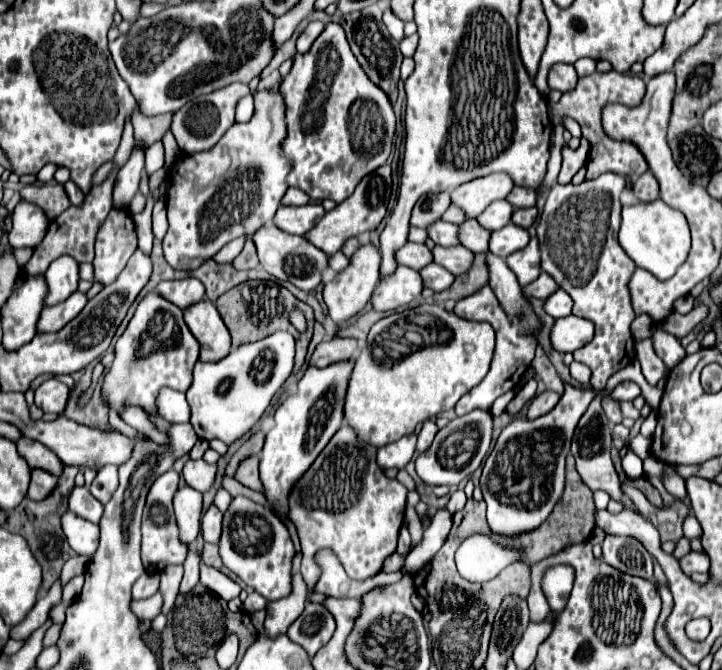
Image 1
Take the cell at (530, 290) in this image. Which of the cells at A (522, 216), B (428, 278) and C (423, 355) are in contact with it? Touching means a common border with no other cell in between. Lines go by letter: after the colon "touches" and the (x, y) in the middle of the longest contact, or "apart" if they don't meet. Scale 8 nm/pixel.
A: apart
B: apart
C: apart

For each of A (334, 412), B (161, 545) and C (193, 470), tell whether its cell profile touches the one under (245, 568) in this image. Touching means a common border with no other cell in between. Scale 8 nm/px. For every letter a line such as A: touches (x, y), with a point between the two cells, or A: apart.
A: touches (277, 513)
B: apart
C: apart

